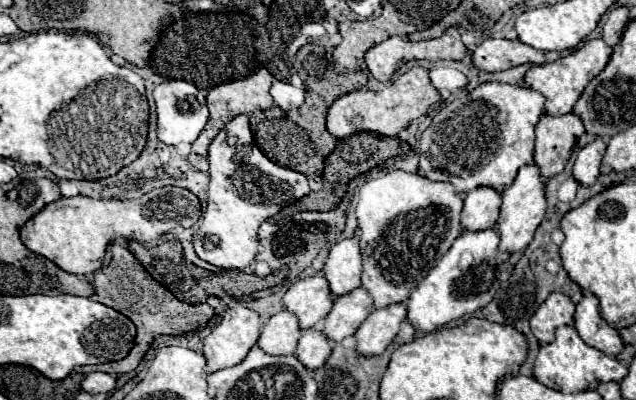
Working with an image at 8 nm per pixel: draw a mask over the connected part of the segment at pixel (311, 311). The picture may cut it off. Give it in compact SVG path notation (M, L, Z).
M323 273L293 283L281 299L283 309L291 311L299 319L299 329L317 327L333 307L333 295Z

